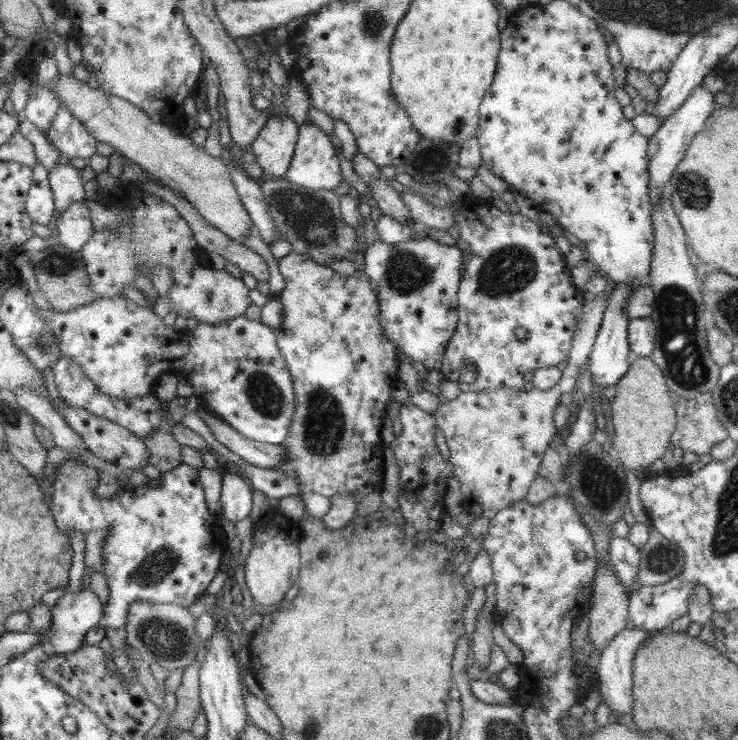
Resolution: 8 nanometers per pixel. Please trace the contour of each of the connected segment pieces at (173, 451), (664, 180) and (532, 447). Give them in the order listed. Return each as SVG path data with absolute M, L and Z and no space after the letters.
M158 430L142 438L149 452L149 462L161 472L174 470L183 463L181 444L164 430Z
M697 87L688 96L684 106L680 110L672 113L672 116L660 125L660 128L649 137L648 145L648 178L649 178L649 199L652 208L661 203L661 196L668 191L668 182L674 174L674 170L682 161L686 149L692 139L698 134L706 124L706 119L717 108L713 94L705 88Z
M554 385L548 390L538 390L533 388L530 391L526 391L526 389L523 388L519 391L516 389L486 389L480 392L462 391L457 398L449 398L442 402L439 409L433 414L433 417L435 420L435 426L444 432L446 444L450 450L450 457L448 460L453 466L453 476L456 476L460 481L460 488L463 496L461 506L464 508L464 511L474 514L477 517L483 517L490 520L494 519L494 516L498 511L509 508L515 502L525 498L532 481L540 471L543 454L546 452L546 449L551 446L551 442L554 440L554 436L556 436L557 428L553 421L553 414L557 405L561 404L560 396L565 393L560 392L560 394L558 394L558 390L560 390L560 388L556 388L556 385Z

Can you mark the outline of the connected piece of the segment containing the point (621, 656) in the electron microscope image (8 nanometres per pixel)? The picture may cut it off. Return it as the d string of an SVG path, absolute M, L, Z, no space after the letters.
M625 628L612 639L600 656L600 662L595 670L599 677L597 684L602 699L608 704L610 710L612 710L612 722L629 720L631 708L635 705L632 690L633 660L638 651L638 647L640 647L648 637L649 633L646 631Z

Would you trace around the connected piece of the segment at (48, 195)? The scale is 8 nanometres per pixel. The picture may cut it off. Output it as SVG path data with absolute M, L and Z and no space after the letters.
M36 162L33 170L33 180L25 202L28 216L36 224L47 225L53 220L56 212L53 192L49 183L49 170Z

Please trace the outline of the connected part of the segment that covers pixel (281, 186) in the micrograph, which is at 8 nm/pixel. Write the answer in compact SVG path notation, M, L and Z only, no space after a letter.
M272 178L262 187L269 215L274 221L279 239L292 244L292 253L313 258L318 264L330 266L334 258L354 262L356 270L364 268L366 245L359 244L356 227L348 226L341 215L339 199L332 190L312 189L298 186L285 178Z

